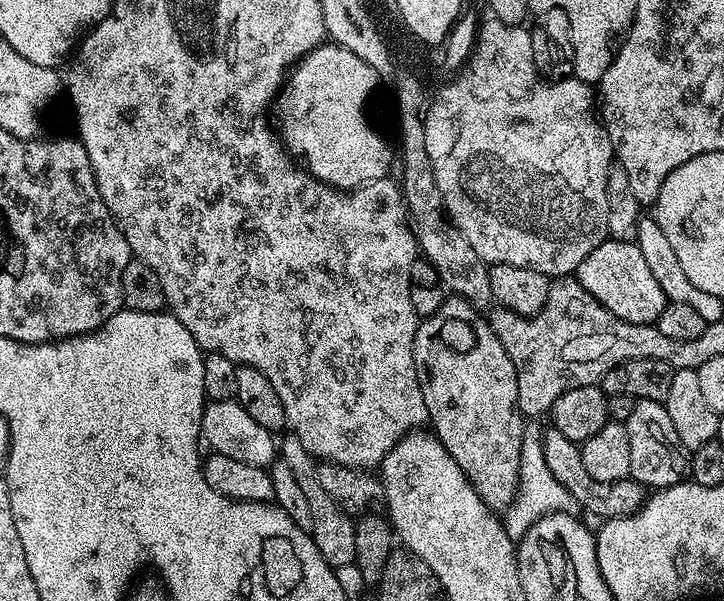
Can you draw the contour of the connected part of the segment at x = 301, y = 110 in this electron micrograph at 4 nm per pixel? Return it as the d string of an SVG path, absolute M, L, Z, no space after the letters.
M325 42L311 52L309 56L304 57L299 64L291 69L290 75L287 77L286 83L278 97L278 108L280 104L280 128L278 124L278 136L282 141L285 149L293 157L301 156L303 167L311 172L321 184L328 184L331 188L339 188L341 190L351 190L353 188L361 188L364 184L369 184L375 180L383 180L389 175L388 167L393 167L394 152L388 149L388 144L384 141L384 136L368 121L368 99L372 96L372 91L375 90L378 84L378 77L374 69L363 61L358 55L351 53L346 48L341 48L335 42Z

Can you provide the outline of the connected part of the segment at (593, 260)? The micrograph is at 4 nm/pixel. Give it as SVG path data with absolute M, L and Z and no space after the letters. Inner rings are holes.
M605 238L597 248L590 250L590 254L586 254L586 258L576 267L574 275L579 280L580 285L593 298L602 302L602 306L606 306L606 310L610 310L610 314L614 314L631 324L655 324L656 319L662 314L662 310L670 303L666 294L662 294L662 286L658 286L653 272L648 269L646 257L642 254L642 250L631 240Z

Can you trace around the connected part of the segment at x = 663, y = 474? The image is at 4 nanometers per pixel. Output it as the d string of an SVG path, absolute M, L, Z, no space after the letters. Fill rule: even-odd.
M638 400L634 410L630 410L630 418L626 421L630 438L630 477L643 484L645 489L659 490L681 483L690 472L690 456L682 446L682 438L674 431L674 422L670 422L670 414L663 403L658 400Z

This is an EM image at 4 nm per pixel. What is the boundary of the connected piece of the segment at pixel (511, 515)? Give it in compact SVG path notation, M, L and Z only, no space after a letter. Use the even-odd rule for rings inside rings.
M527 425L524 429L522 454L520 455L519 486L512 503L505 509L503 515L504 529L513 543L519 543L534 522L552 512L562 512L577 515L580 507L575 498L564 486L554 478L550 468L546 466L545 451L542 450L543 431L541 427Z

